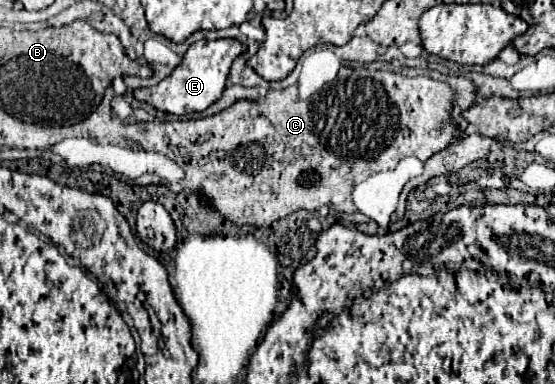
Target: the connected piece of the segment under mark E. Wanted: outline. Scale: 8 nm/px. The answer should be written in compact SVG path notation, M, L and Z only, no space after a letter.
M199 40L189 46L185 56L181 58L181 64L167 76L163 78L157 86L149 88L139 88L133 92L135 100L147 102L157 110L169 112L169 114L193 114L205 110L209 104L221 98L221 92L225 88L225 80L229 76L229 68L233 60L245 52L245 46L239 40Z

